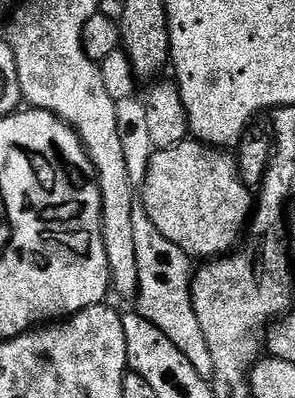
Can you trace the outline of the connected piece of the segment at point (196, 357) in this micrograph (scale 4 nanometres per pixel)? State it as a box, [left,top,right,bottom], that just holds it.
[132,202,214,380]

